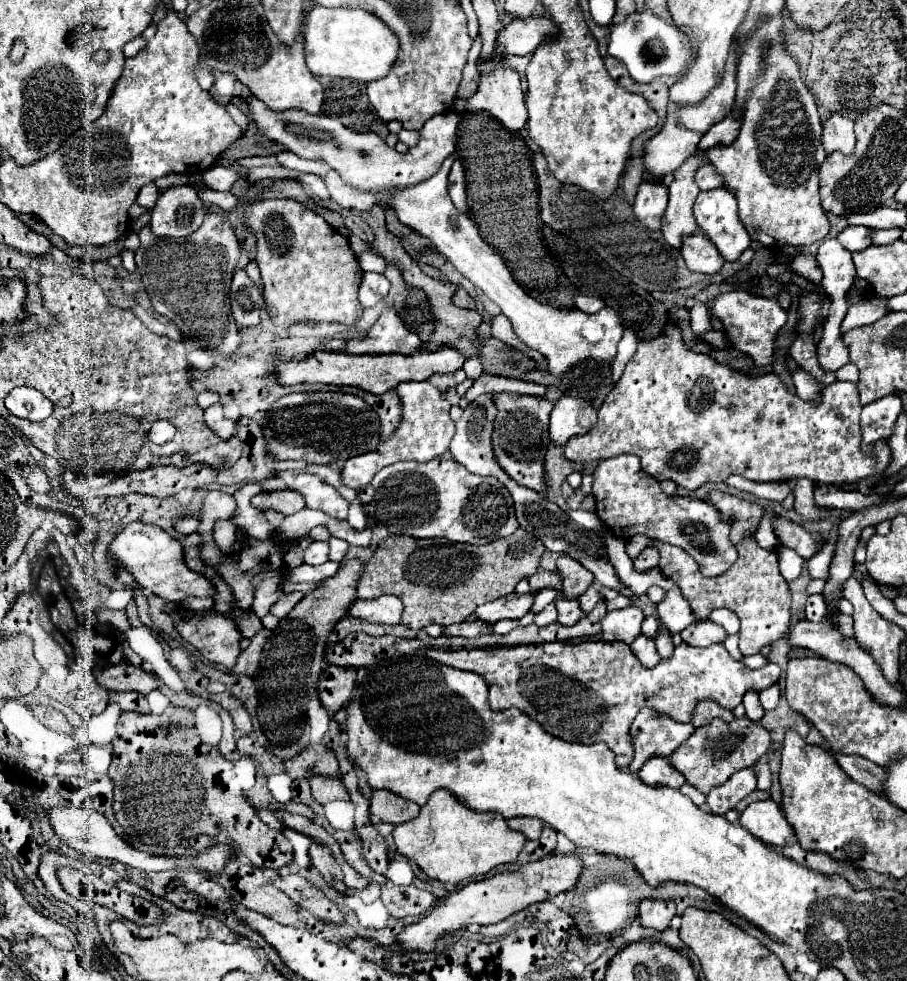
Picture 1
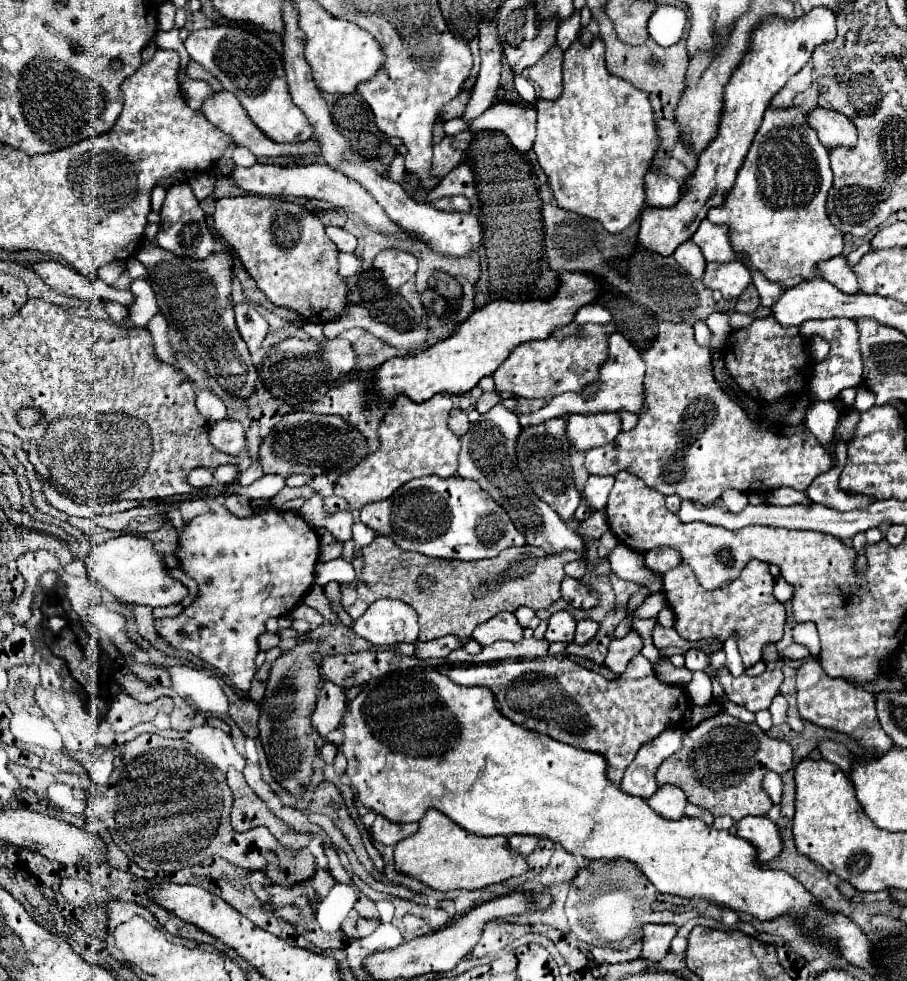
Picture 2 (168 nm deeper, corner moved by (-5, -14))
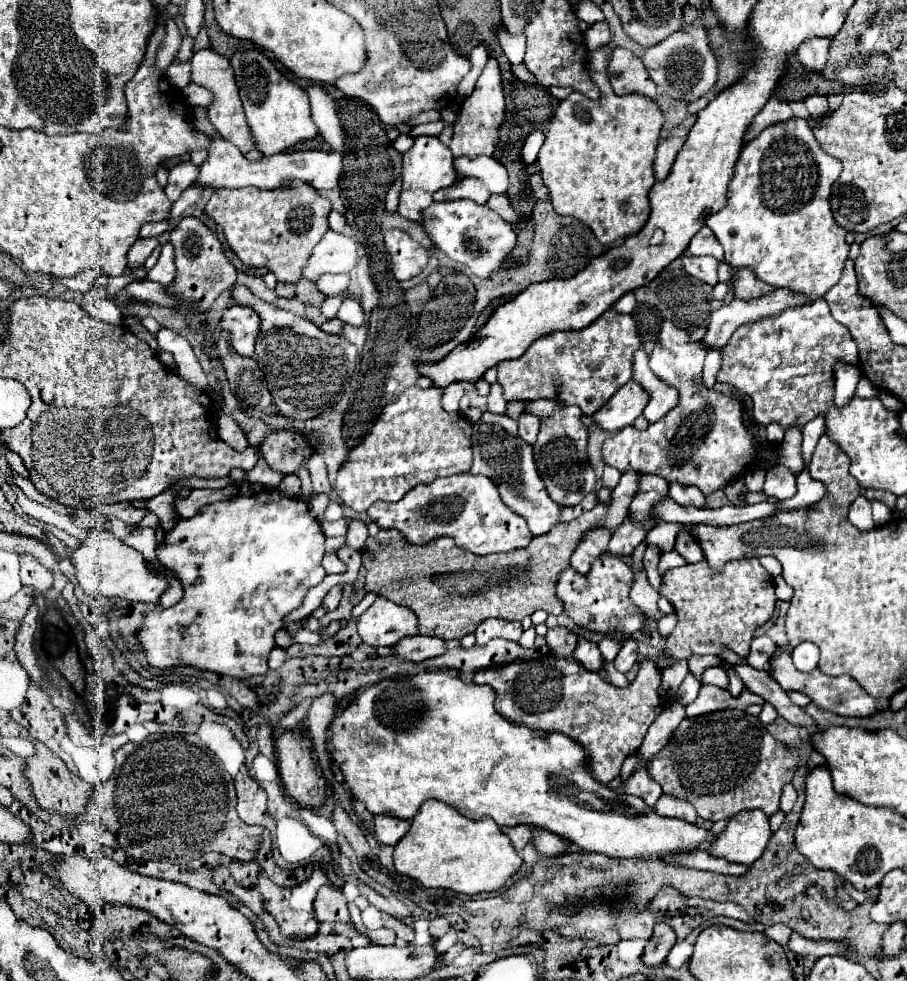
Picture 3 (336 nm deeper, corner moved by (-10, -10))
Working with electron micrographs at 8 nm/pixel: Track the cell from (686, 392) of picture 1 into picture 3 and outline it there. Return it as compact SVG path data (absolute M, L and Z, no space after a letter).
M664 321L658 341L650 353L650 369L668 385L676 387L680 393L680 403L658 423L650 425L646 431L638 431L636 427L626 427L614 435L610 435L604 441L604 463L610 467L616 467L620 473L628 471L628 469L636 469L636 471L646 471L652 475L658 475L662 479L666 479L668 483L678 481L682 485L694 485L698 487L704 495L714 493L716 489L720 489L726 481L730 481L732 477L738 475L746 475L752 459L762 451L760 445L754 443L752 433L744 427L742 423L742 407L736 399L726 397L718 391L706 389L702 383L702 365L704 365L704 357L706 357L708 349L698 341L698 343L690 343L688 341L688 333L680 327L676 327L672 321Z

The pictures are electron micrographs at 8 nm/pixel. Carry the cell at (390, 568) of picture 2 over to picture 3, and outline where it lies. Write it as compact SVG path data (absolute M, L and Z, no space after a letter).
M626 471L614 487L610 505L596 505L570 523L558 523L546 535L534 537L526 549L510 553L478 557L470 551L462 551L448 537L418 547L408 543L396 529L380 529L376 537L368 537L368 551L362 555L362 563L368 571L364 589L410 607L418 617L418 635L440 637L444 641L474 633L474 629L490 617L522 621L538 609L544 609L548 615L560 615L562 603L554 595L558 575L570 567L570 555L588 531L596 527L614 531L626 519L630 499L634 499L642 475L640 471Z

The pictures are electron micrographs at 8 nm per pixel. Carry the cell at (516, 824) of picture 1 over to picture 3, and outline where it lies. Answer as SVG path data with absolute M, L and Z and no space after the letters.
M518 825L518 827L500 827L502 831L506 831L506 835L510 837L512 845L516 851L522 851L530 839L532 839L532 827L526 827L526 825Z

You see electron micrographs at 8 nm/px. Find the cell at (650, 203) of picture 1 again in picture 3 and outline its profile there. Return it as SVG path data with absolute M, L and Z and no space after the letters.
M668 137L658 145L656 161L654 161L654 173L656 173L658 181L664 181L668 177L670 167L682 145L684 145L684 139L680 139L680 137Z

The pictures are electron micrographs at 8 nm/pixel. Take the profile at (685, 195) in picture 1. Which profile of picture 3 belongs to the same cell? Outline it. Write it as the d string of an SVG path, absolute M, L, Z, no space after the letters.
M682 255L682 261L684 261L684 269L692 277L696 277L696 279L708 283L708 285L718 283L718 273L716 273L718 271L718 261L714 257L688 257L688 255Z

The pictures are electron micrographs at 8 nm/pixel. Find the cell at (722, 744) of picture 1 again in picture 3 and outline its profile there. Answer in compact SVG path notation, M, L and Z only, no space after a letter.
M724 711L702 715L696 719L686 717L674 729L670 743L658 755L648 759L646 769L666 795L674 795L676 799L688 799L688 803L694 805L702 819L720 821L730 819L744 809L760 809L766 813L766 817L772 817L776 811L780 811L780 793L782 787L792 781L796 763L796 749L788 749L780 741L776 741L758 721L758 717L742 711Z

